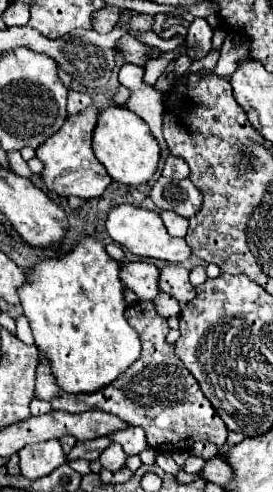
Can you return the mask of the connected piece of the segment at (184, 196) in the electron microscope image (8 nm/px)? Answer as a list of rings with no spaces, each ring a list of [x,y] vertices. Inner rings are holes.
[[[179,180],[177,184],[155,184],[149,198],[159,210],[173,210],[185,218],[191,218],[199,212],[203,194],[193,186],[193,182]]]

